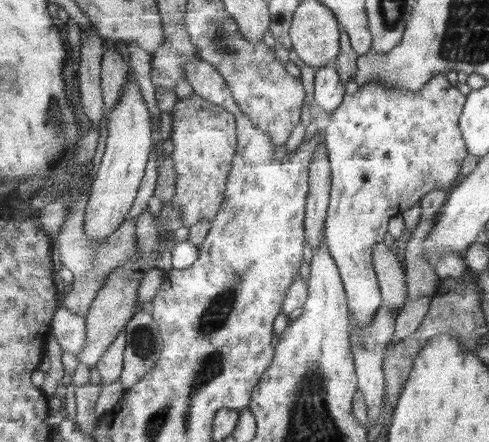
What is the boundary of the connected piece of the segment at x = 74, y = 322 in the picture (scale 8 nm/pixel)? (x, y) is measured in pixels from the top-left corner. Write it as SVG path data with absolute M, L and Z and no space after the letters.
M58 308L53 315L52 336L63 352L79 357L87 341L85 317L76 316L67 308Z

